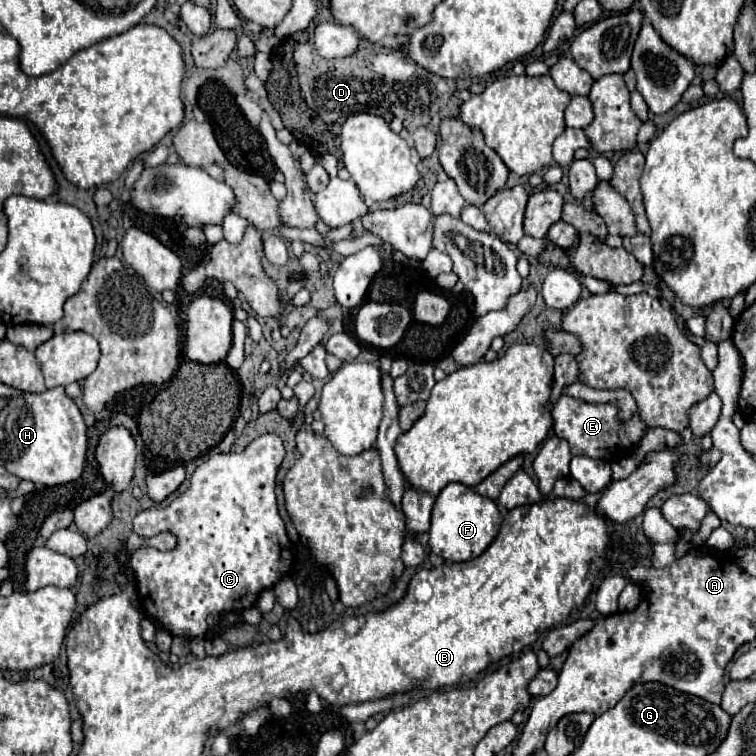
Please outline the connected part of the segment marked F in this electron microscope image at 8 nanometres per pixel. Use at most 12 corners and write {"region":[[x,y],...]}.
{"region":[[452,482],[432,508],[430,548],[480,556],[502,518],[494,500]]}

